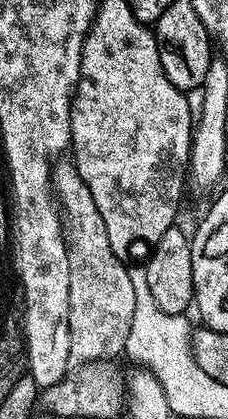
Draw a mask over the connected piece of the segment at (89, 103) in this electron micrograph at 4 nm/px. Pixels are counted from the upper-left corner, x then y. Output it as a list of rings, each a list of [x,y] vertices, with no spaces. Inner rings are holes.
[[[115,64],[101,70],[97,68],[93,74],[81,66],[79,84],[71,102],[70,151],[75,152],[73,167],[97,204],[115,256],[126,257],[126,252],[138,240],[154,246],[165,230],[176,227],[175,215],[183,200],[183,183],[186,185],[189,180],[191,132],[185,132],[185,124],[181,122],[165,122],[161,108],[149,96],[149,80],[145,74],[137,74],[137,66]]]

